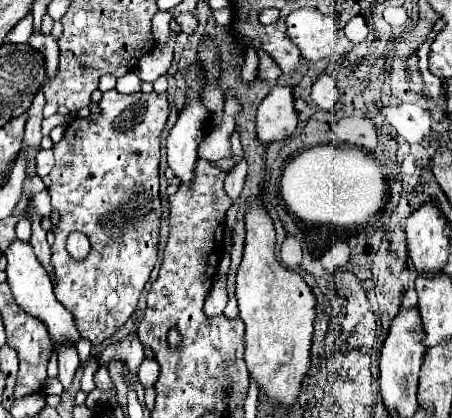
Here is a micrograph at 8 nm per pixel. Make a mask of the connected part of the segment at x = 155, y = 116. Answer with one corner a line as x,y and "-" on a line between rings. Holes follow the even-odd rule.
110,89
98,103
100,113
90,113
84,119
74,119
66,125
64,137
54,145
56,165
50,171
52,185
48,193
52,207
60,211
60,223
54,227
56,241
52,245
52,265
56,269
56,299
74,315
80,337
98,345
110,339
136,311
140,293
150,279
156,265
162,201
160,201
160,133
168,119
166,93
118,93
-
72,231
82,231
90,239
90,253
86,259
76,261
64,249
66,237

